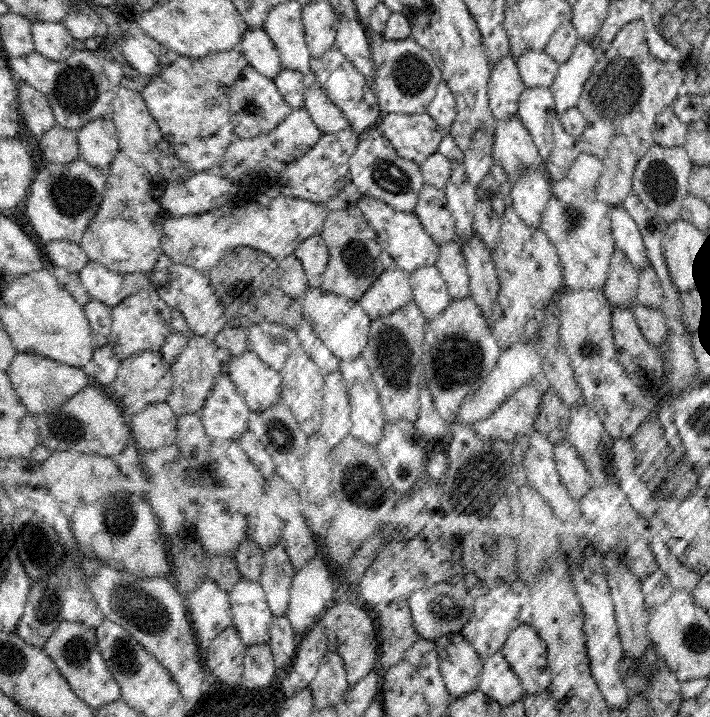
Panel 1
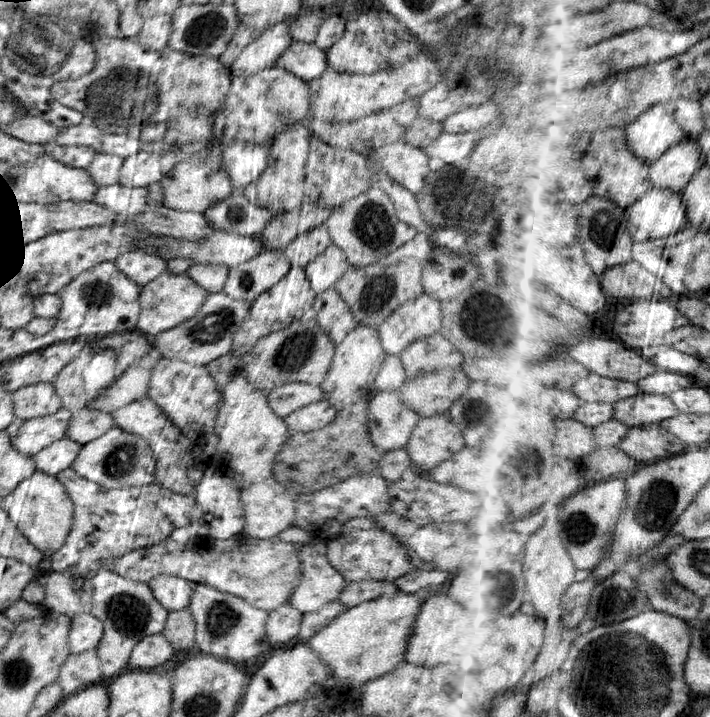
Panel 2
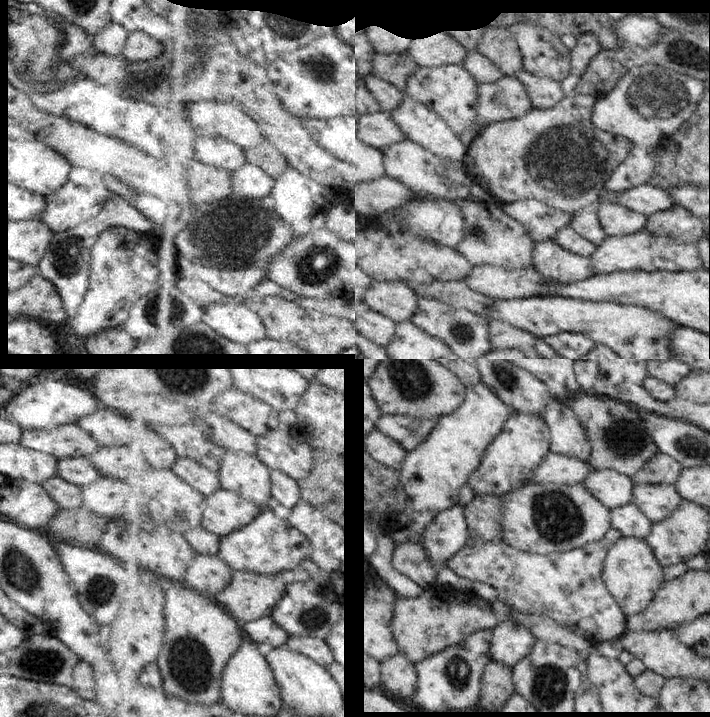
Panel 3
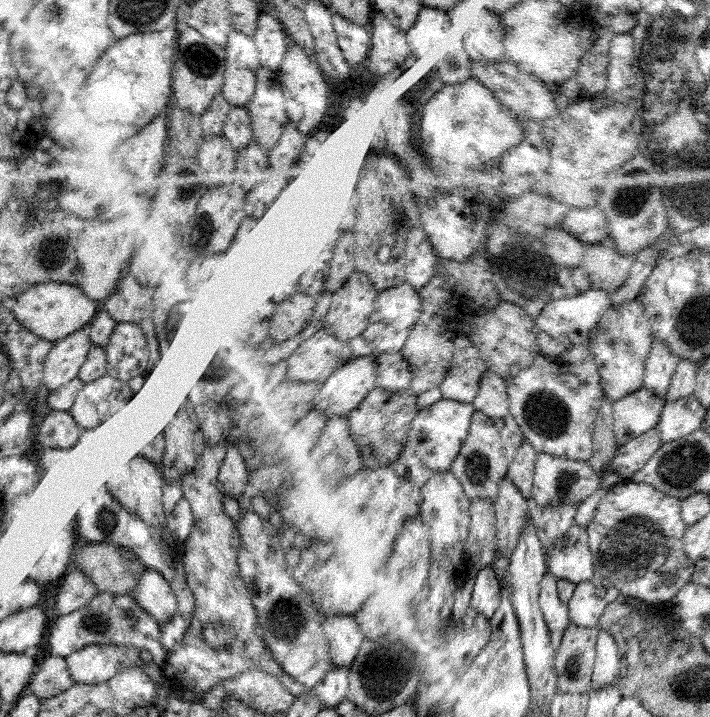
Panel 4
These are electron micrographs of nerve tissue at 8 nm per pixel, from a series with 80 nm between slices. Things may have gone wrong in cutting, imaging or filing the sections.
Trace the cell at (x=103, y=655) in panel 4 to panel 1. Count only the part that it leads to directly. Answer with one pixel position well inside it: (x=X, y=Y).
(x=51, y=40)

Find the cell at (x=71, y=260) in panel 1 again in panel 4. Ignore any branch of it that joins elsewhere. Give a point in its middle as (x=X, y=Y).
(x=59, y=429)

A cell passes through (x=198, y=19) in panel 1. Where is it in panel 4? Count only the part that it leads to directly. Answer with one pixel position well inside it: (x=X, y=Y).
(x=257, y=690)

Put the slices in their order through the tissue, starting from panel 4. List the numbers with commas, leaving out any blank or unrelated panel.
4, 3, 2, 1

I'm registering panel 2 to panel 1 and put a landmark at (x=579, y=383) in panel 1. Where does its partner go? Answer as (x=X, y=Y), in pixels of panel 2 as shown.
(x=387, y=110)

